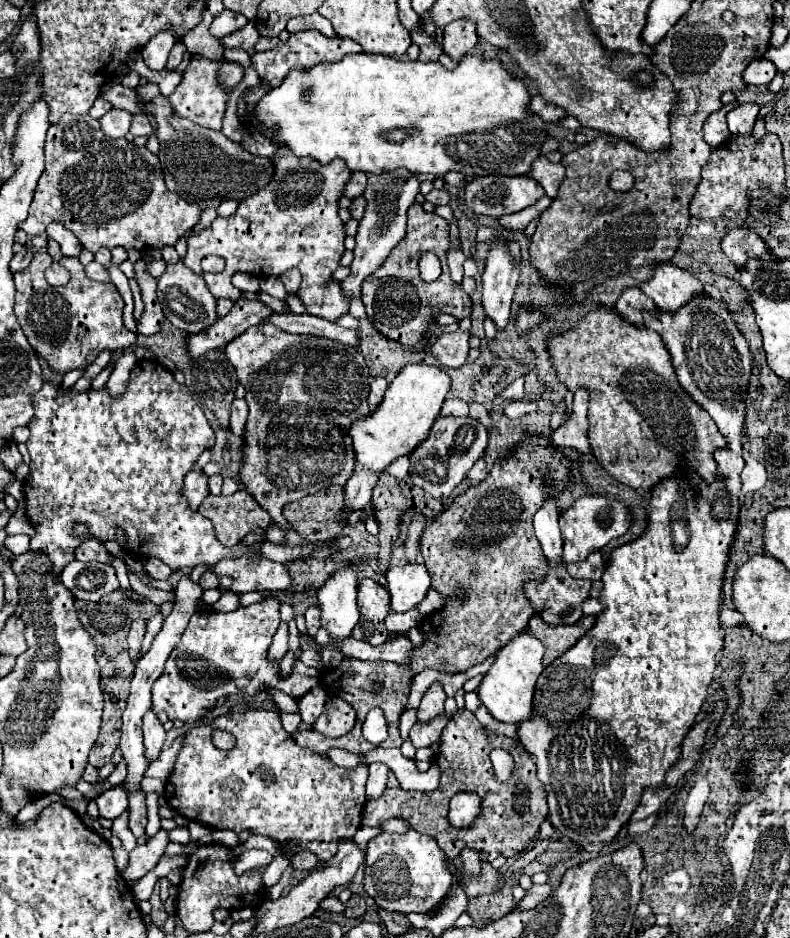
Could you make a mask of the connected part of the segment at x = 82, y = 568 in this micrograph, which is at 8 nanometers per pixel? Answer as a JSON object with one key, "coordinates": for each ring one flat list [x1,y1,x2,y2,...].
{"coordinates":[[70,562,60,574,62,584,80,600,96,602,104,594,120,588,116,570,104,562]]}

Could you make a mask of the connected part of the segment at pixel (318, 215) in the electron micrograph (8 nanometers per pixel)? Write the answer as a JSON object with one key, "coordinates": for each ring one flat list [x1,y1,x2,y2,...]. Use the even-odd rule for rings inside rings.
{"coordinates":[[282,146,272,160,276,164,276,174,266,188,242,200,234,216,216,218,204,232,188,236,184,264,204,276,214,298,228,298,232,302,242,298,242,292,230,284,230,278,236,272,282,276,282,272,298,268,302,272,298,298,304,302,306,312,332,322,350,308,350,300,342,294,340,282,334,280,334,270,340,266,346,238,342,230,344,222,338,218,338,198,342,196,350,170,342,160,322,166,314,158,298,158],[208,254,226,260,226,268,220,274,202,272,200,260]]}

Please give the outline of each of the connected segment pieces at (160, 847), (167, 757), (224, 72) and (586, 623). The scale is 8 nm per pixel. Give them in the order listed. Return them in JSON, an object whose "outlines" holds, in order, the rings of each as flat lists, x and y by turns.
{"outlines":[[[161,829,156,836,148,838,144,844,138,844,132,852,130,852,130,862,126,872,122,874,124,880,128,882,136,882,138,878,142,878,144,874,148,874,150,870,156,868,158,860,164,854,164,848,168,844,168,832]],[[183,734,173,742,169,749,163,749,159,757,149,765,144,777,159,778,166,781,174,769,177,754,182,747,185,737,186,734]],[[224,60,224,64,220,66,220,84,228,88,228,98,236,90,236,86,242,82,242,78,244,78,244,68,238,62]],[[532,616,528,622,530,632,542,640,546,652,544,652,544,666,548,666,554,658,564,654,568,648,572,648,594,624,594,616,582,616,580,624,572,626,550,626,544,624,538,616]]]}

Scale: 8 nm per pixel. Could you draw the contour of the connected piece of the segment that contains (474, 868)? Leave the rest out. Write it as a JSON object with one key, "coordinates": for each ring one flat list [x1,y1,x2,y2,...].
{"coordinates":[[464,848,460,856,462,856,462,862,464,862,464,870,468,874,478,874,480,872,480,860,478,860,478,854,474,850]]}

